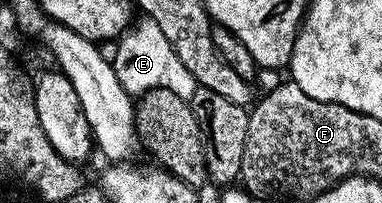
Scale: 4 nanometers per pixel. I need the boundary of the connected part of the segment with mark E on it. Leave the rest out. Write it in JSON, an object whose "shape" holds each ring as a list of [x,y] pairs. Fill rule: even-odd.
{"shape":[[[147,16],[140,19],[136,24],[130,25],[129,29],[121,35],[116,43],[117,51],[111,54],[111,61],[115,72],[119,76],[119,84],[130,96],[140,96],[148,90],[155,88],[167,88],[175,92],[175,96],[189,100],[197,90],[197,81],[183,68],[175,48],[171,48],[171,40],[159,32],[159,24]]]}

